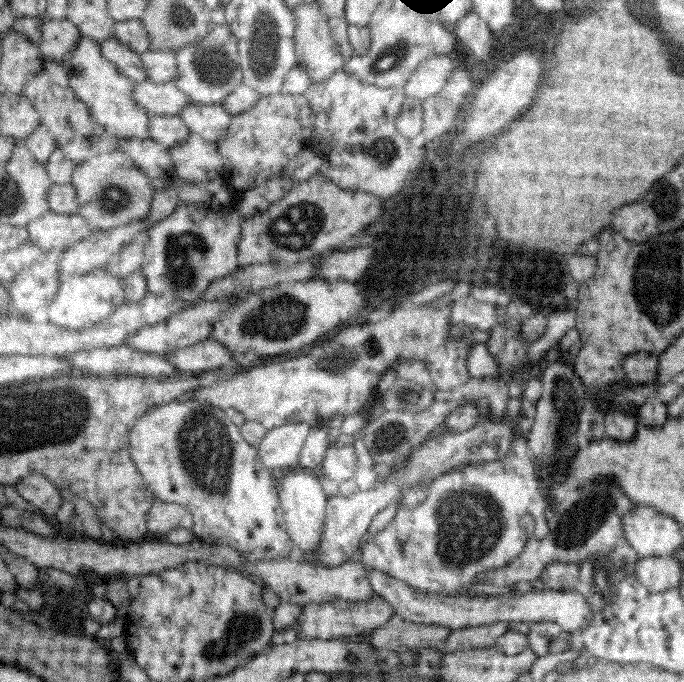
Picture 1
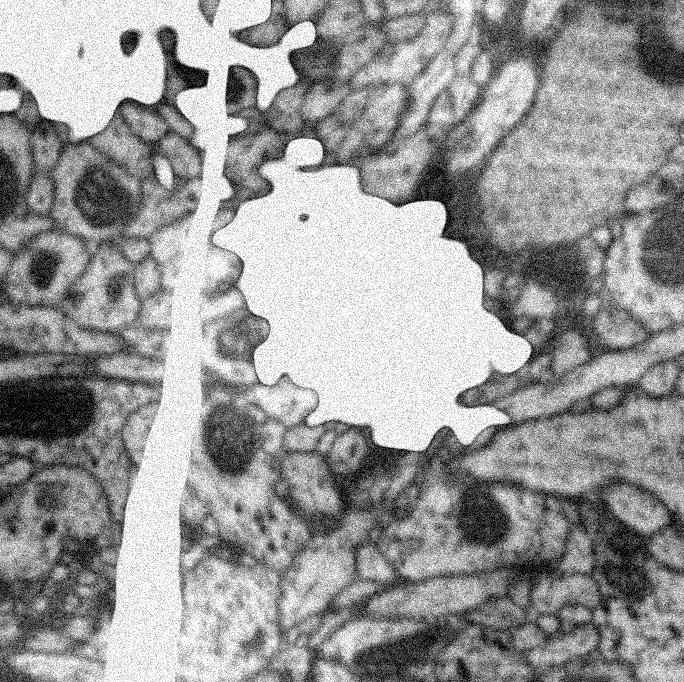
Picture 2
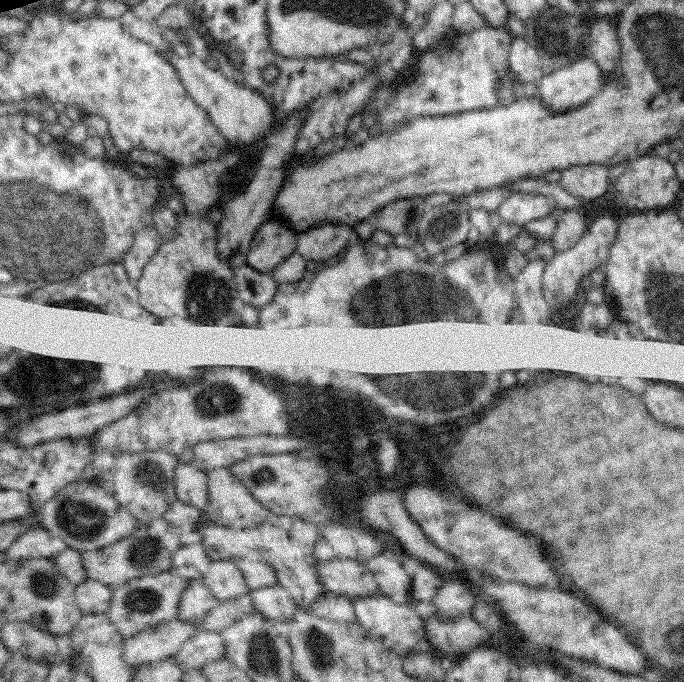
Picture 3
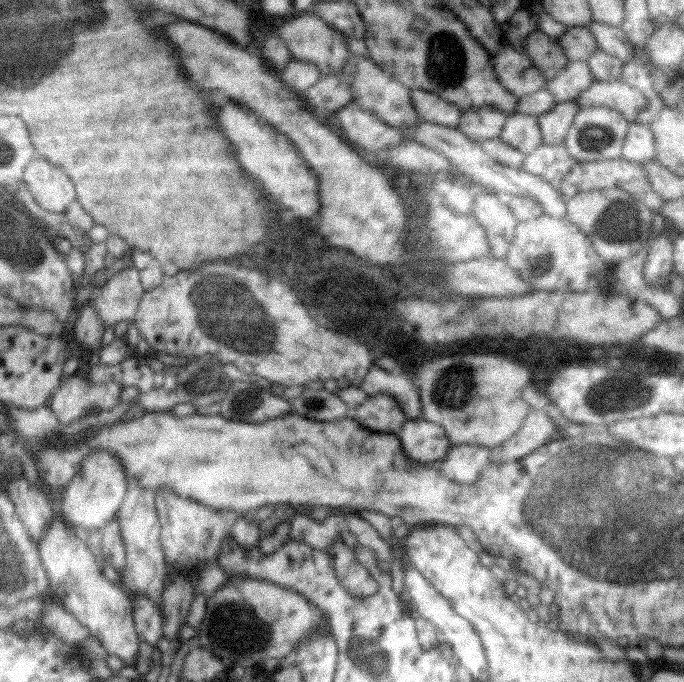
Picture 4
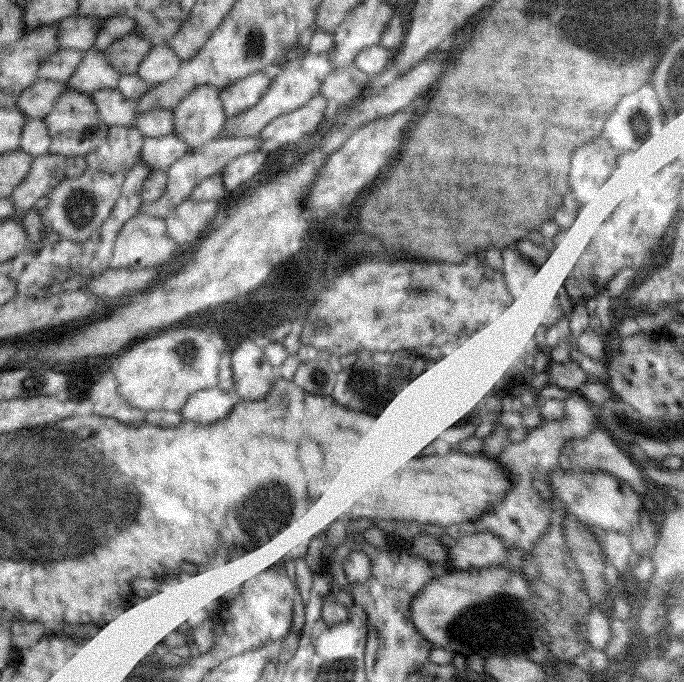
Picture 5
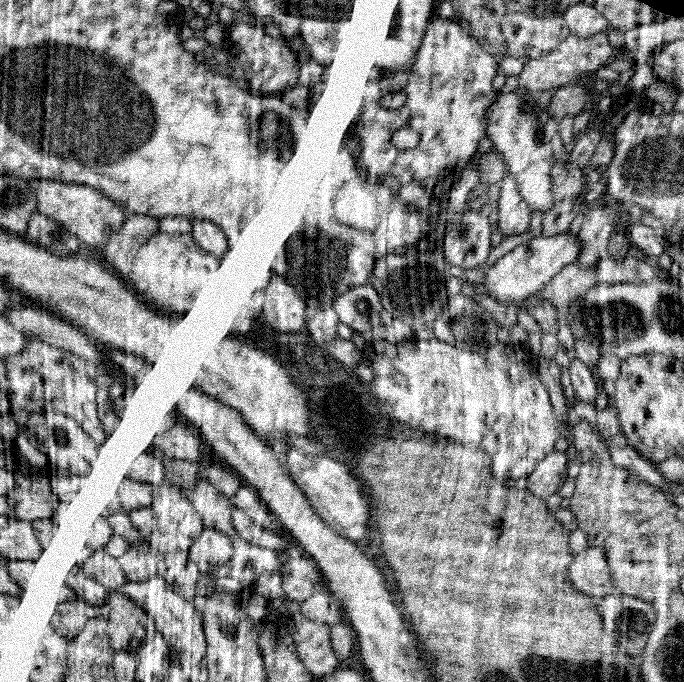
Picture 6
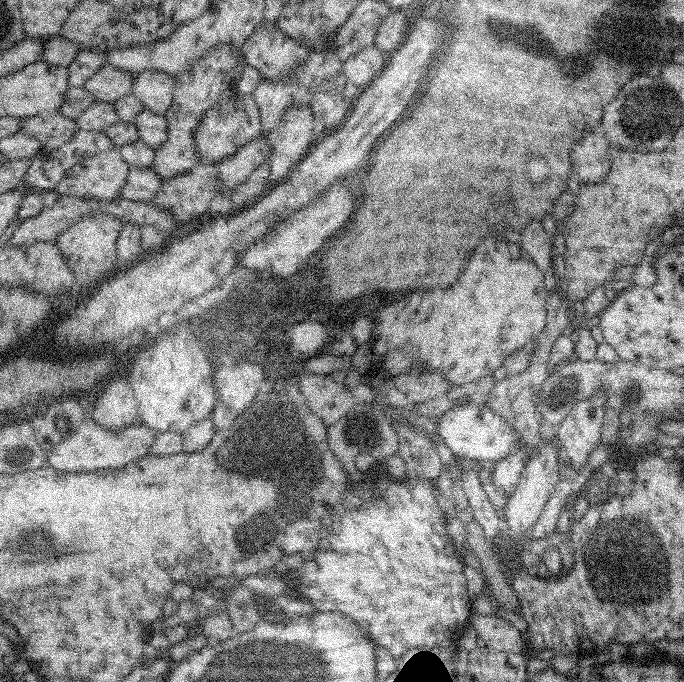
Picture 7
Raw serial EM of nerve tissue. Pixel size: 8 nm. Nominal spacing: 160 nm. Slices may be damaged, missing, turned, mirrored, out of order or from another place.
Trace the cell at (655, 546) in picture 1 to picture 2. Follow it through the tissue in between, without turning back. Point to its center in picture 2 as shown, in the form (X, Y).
(641, 512)

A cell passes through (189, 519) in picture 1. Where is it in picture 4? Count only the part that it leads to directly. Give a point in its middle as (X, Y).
(536, 430)

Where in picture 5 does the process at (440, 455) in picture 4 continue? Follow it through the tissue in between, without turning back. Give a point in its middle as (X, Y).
(209, 406)

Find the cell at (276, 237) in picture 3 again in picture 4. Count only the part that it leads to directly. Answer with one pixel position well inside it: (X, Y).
(381, 414)

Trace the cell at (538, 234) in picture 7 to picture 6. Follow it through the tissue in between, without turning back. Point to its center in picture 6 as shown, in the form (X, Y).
(546, 478)

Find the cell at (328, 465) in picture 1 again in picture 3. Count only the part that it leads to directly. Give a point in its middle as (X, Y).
(323, 242)

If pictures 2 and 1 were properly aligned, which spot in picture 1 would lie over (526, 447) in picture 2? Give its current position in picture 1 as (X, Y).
(529, 462)

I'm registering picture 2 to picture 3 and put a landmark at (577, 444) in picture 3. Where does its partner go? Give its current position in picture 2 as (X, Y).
(552, 187)

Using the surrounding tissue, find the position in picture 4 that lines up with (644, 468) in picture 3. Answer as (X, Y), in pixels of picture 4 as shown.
(84, 156)

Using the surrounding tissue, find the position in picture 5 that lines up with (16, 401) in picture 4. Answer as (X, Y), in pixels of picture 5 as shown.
(678, 424)

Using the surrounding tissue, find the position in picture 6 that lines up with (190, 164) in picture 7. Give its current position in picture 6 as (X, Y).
(175, 504)

